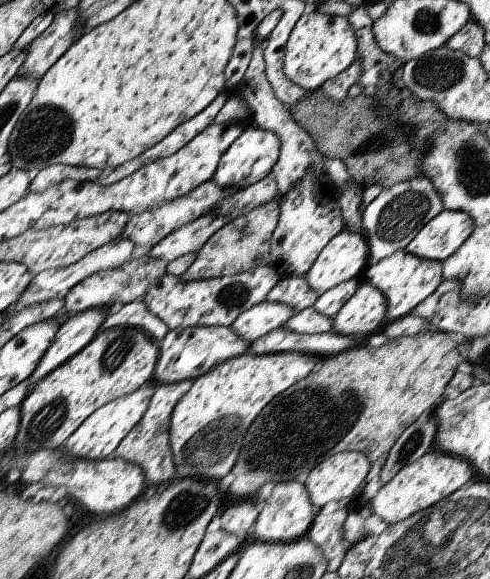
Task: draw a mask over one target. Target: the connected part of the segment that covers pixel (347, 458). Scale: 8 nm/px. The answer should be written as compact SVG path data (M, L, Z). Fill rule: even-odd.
M339 452L328 457L304 481L311 503L314 507L323 507L329 501L341 503L357 491L370 468L370 458L361 452Z

